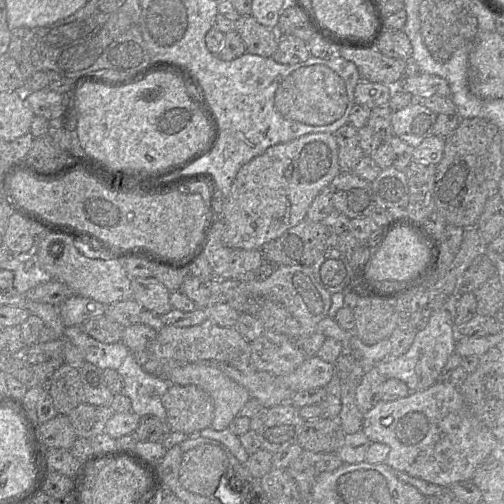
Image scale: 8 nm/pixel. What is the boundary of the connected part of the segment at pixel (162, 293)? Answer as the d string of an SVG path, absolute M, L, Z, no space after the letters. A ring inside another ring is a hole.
M156 278L131 279L132 298L136 300L143 309L149 310L159 316L168 313L172 309L170 304L171 291Z

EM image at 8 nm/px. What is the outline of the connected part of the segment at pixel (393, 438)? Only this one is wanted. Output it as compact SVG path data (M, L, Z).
M436 382L422 391L394 401L379 401L364 413L361 431L371 442L389 446L385 464L412 477L447 488L454 483L471 480L477 467L488 457L497 443L491 429L480 422L470 411L459 391L450 382Z

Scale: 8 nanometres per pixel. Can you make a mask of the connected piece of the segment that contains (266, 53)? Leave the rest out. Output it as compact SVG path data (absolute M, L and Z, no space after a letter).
M240 16L234 22L234 30L238 32L246 45L246 51L263 57L272 57L278 46L278 33L271 30L251 16Z

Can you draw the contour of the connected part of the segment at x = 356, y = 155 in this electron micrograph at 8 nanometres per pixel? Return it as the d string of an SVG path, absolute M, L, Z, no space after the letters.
M345 124L335 133L338 148L338 164L340 172L353 172L364 156L359 143L358 129L351 124Z

